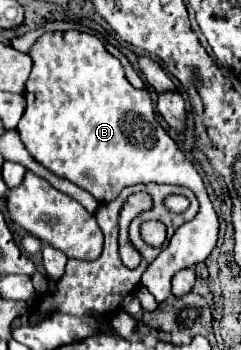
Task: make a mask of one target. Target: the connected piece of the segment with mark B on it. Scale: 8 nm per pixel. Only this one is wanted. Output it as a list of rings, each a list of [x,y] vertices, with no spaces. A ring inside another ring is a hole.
[[[78,30],[46,32],[30,46],[28,56],[32,58],[32,72],[24,92],[28,106],[16,130],[20,130],[18,134],[26,150],[42,166],[88,190],[98,202],[112,202],[112,198],[116,198],[116,194],[120,194],[122,188],[140,182],[180,184],[196,194],[200,202],[196,220],[180,226],[180,236],[176,236],[176,240],[170,240],[168,248],[160,252],[160,256],[154,260],[152,266],[148,266],[148,270],[142,276],[142,286],[146,286],[158,302],[166,300],[170,294],[170,278],[174,276],[174,272],[204,262],[218,240],[218,216],[208,198],[202,176],[156,120],[148,90],[136,90],[130,86],[130,82],[124,76],[122,64],[104,48],[104,44],[96,36]]]

